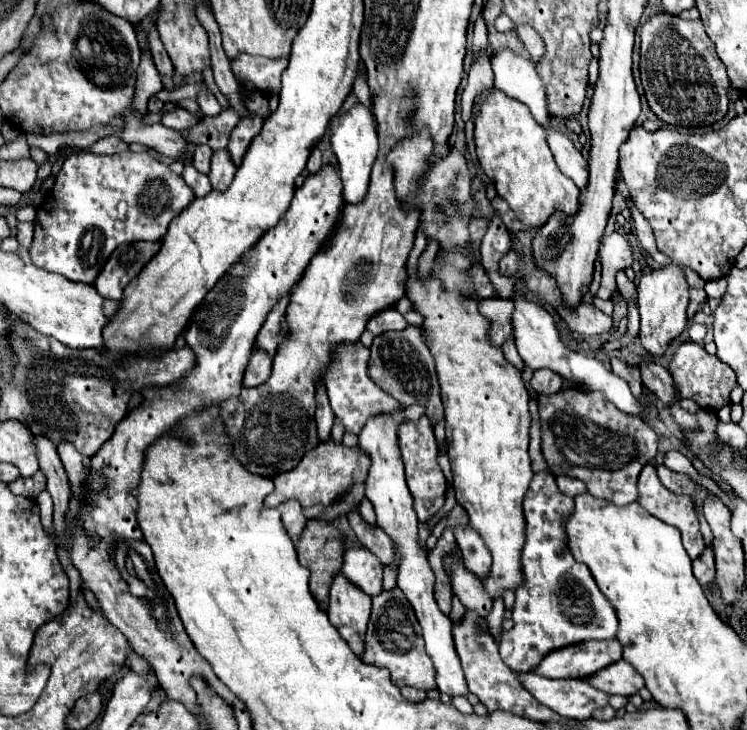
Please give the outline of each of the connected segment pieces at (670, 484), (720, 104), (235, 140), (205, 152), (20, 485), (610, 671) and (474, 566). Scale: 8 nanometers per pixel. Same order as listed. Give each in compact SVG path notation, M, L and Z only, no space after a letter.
M657 465L657 475L659 475L659 481L661 481L669 491L691 497L697 507L699 507L699 505L703 503L703 499L707 497L707 491L701 489L701 487L697 487L687 475L669 471L665 465Z
M655 13L647 19L641 29L641 85L651 111L667 125L679 129L697 129L719 123L727 115L729 99L727 89L731 87L725 67L715 53L715 45L703 29L701 19L687 21L667 13Z
M247 113L247 117L243 117L239 121L239 125L235 127L235 131L231 133L231 139L229 139L229 145L227 145L227 151L231 155L231 159L241 165L241 159L249 147L249 143L253 141L253 137L261 131L263 127L263 121L265 117L259 115L259 113Z
M197 145L195 149L195 155L193 155L193 165L201 171L201 173L209 173L209 161L211 161L211 149L209 147L203 147L203 145Z
M37 471L33 477L29 479L23 479L19 477L17 481L13 481L9 485L9 489L15 493L15 495L23 495L23 497L29 497L29 499L37 499L37 495L45 489L47 485L47 477L43 475L43 471Z
M625 661L613 663L611 667L605 667L603 671L591 675L589 681L605 693L627 695L627 697L639 693L639 689L645 687L645 679Z
M469 525L457 527L455 537L457 537L457 545L463 553L463 560L467 569L473 571L477 577L487 575L487 571L491 567L491 555L487 551L487 547L483 545L481 537Z

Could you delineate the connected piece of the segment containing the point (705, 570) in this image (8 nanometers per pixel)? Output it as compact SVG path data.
M707 547L695 561L693 561L693 575L697 577L699 585L707 585L715 579L715 563L713 563L713 549Z

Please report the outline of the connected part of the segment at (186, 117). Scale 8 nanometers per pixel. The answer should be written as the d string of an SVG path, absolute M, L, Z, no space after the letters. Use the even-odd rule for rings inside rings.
M175 109L175 111L171 111L171 113L165 113L163 119L161 119L161 123L163 123L165 127L169 127L169 129L183 131L183 129L189 129L189 127L193 127L195 123L199 123L199 119L193 117L193 115L191 115L189 111L185 111L185 109Z

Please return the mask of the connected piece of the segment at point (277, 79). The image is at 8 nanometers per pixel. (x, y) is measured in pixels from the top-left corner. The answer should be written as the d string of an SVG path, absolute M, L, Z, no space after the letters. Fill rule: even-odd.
M241 53L231 59L231 71L239 83L249 83L259 91L281 91L281 73L287 67L287 57L283 59L267 59Z

